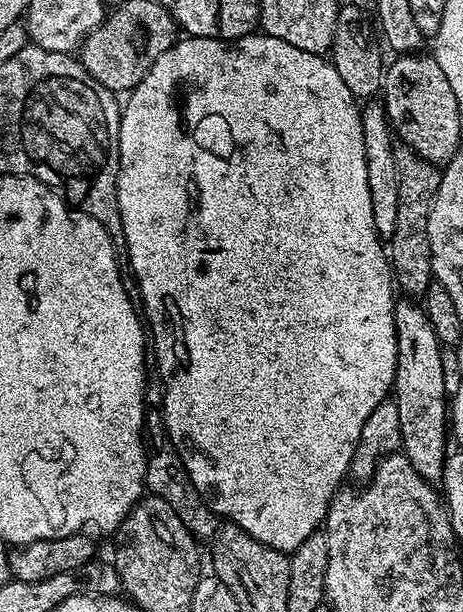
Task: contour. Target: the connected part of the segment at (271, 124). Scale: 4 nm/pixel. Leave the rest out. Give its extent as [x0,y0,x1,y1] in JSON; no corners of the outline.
[118,32,398,552]

